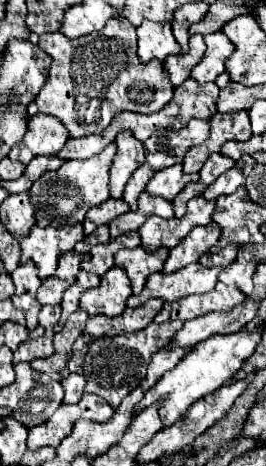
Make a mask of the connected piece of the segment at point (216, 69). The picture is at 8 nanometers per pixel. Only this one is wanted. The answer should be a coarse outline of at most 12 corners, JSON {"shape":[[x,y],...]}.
{"shape":[[223,32],[207,34],[203,60],[191,70],[199,84],[225,72],[233,42]]}

